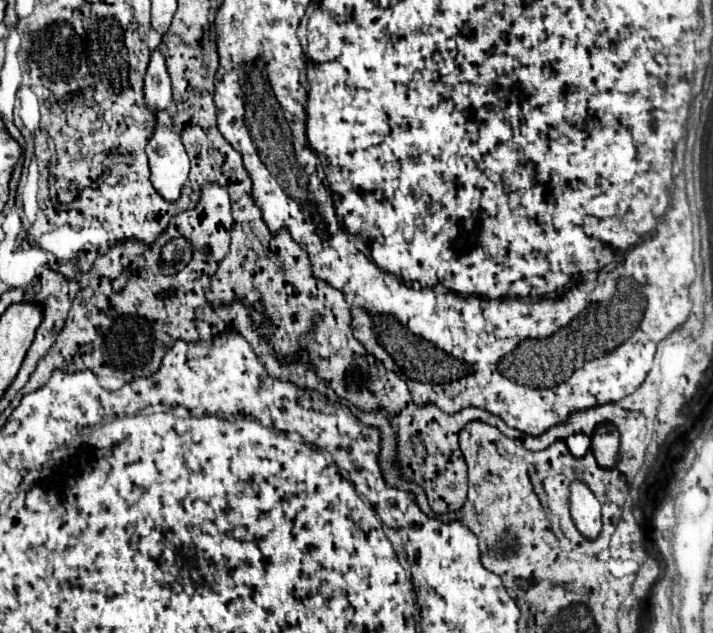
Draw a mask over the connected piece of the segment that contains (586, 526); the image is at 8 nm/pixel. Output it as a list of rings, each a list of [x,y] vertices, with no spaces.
[[[581,481],[571,485],[571,517],[585,539],[597,539],[601,535],[601,505]]]

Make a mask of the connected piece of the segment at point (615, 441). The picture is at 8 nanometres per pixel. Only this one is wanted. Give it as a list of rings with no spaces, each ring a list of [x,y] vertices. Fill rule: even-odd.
[[[597,425],[591,437],[591,451],[597,459],[599,467],[615,467],[617,451],[619,451],[619,433],[613,425]]]

